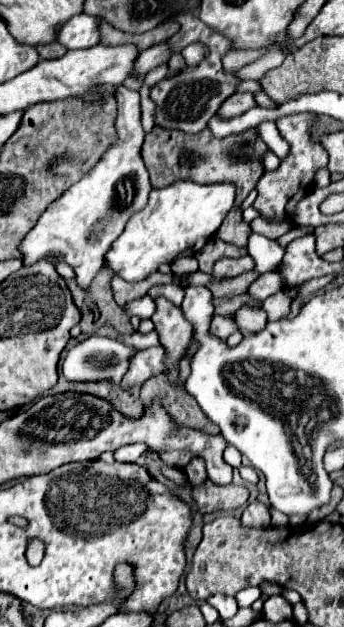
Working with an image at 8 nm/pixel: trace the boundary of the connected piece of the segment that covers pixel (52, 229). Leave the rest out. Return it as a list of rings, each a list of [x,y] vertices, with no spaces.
[[[116,85],[114,99],[118,103],[116,141],[94,165],[94,169],[86,173],[86,177],[74,183],[42,213],[36,227],[24,237],[20,245],[26,265],[32,265],[40,259],[50,259],[50,253],[64,255],[64,261],[76,273],[78,285],[84,289],[98,273],[100,265],[104,263],[104,255],[114,239],[124,231],[126,221],[144,207],[152,189],[148,171],[140,155],[144,141],[144,129],[140,121],[140,93],[134,89],[126,89],[124,85]]]

